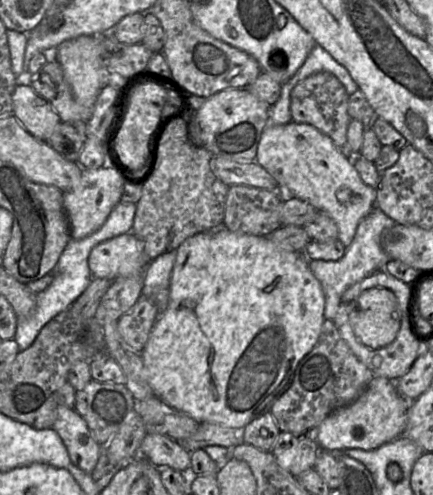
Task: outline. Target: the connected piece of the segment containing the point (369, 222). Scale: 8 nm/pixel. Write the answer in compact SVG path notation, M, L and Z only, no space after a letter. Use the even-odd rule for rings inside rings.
M379 207L360 220L351 244L345 248L344 255L337 261L309 260L309 268L320 282L324 297L324 318L332 320L341 303L341 296L346 289L376 271L384 271L384 266L391 260L380 245L383 230L391 228L396 222L384 214Z

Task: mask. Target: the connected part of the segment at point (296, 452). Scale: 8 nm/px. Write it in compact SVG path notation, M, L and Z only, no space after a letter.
M280 431L271 453L282 469L297 478L303 472L314 469L319 450L315 441Z

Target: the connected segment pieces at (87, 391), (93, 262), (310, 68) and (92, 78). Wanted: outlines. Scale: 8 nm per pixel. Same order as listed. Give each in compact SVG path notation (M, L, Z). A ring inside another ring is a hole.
M91 380L82 390L75 394L75 410L85 420L93 439L106 447L116 434L125 418L135 407L135 398L124 384L97 382Z
M132 232L99 243L90 252L88 266L93 277L115 280L119 277L142 276L151 260L144 253L143 243Z
M317 43L307 56L303 65L290 79L282 84L282 88L288 88L288 94L291 94L292 89L300 81L312 74L322 71L333 74L344 86L348 95L358 90L358 85L354 82L347 69Z
M83 35L64 41L51 55L61 65L75 100L86 108L94 108L100 90L107 83L107 71L101 59L101 36Z

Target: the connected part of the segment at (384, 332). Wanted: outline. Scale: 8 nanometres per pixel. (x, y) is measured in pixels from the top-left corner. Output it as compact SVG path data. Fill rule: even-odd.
M383 287L369 288L350 301L348 316L356 339L371 349L393 342L401 324L397 299Z

